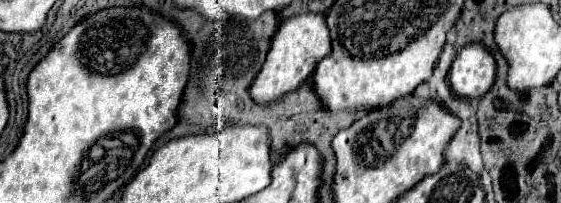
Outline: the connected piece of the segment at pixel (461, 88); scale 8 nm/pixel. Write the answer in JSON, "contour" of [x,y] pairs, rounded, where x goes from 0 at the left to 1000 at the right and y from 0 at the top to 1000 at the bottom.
{"contour":[[[857,217],[829,227],[800,335],[804,443],[832,493],[854,493],[882,394],[882,296]]]}

